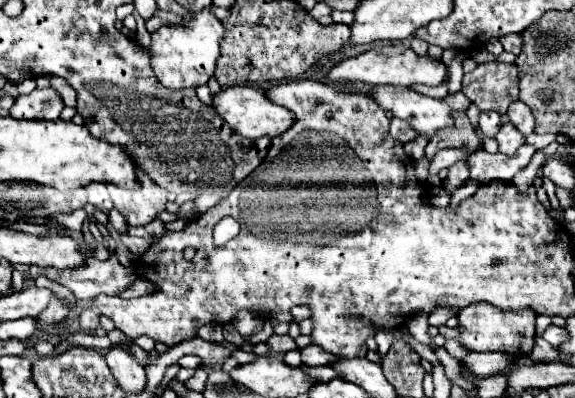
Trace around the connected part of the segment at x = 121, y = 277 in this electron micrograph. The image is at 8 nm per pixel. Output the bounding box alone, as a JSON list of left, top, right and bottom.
[29,251,137,302]

